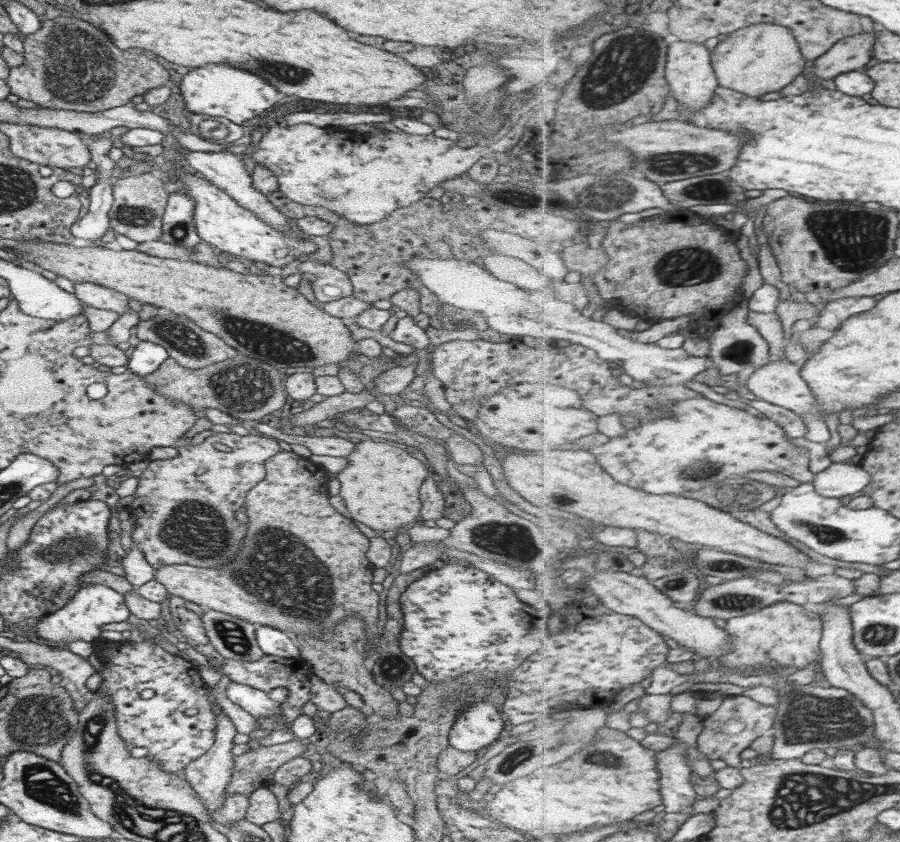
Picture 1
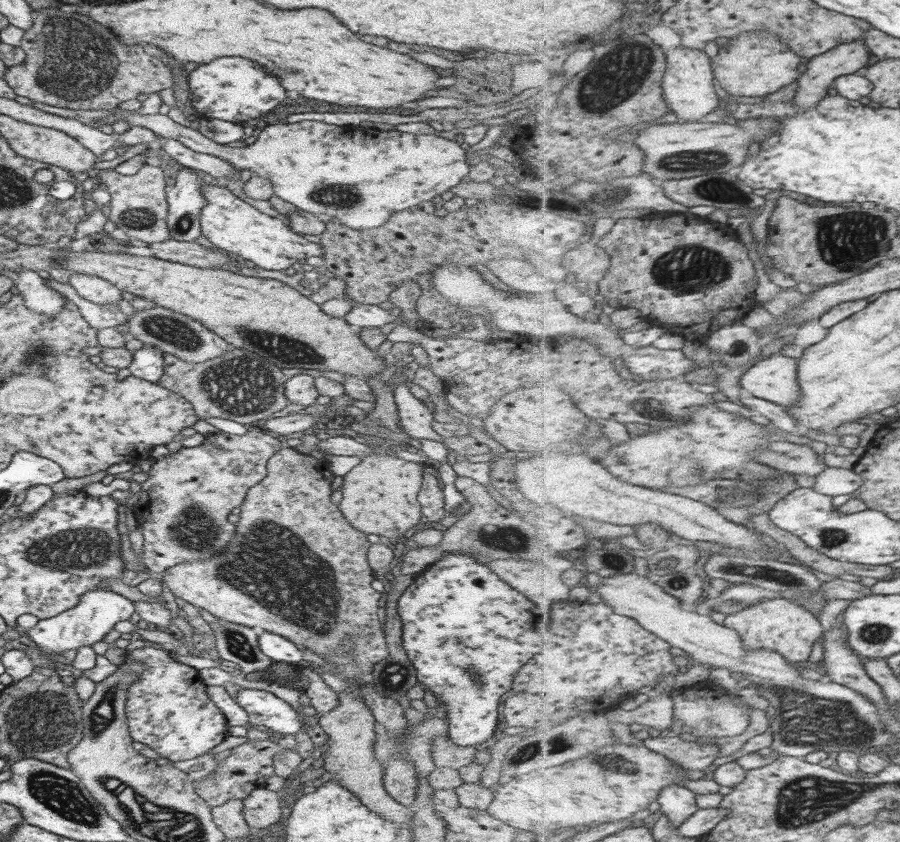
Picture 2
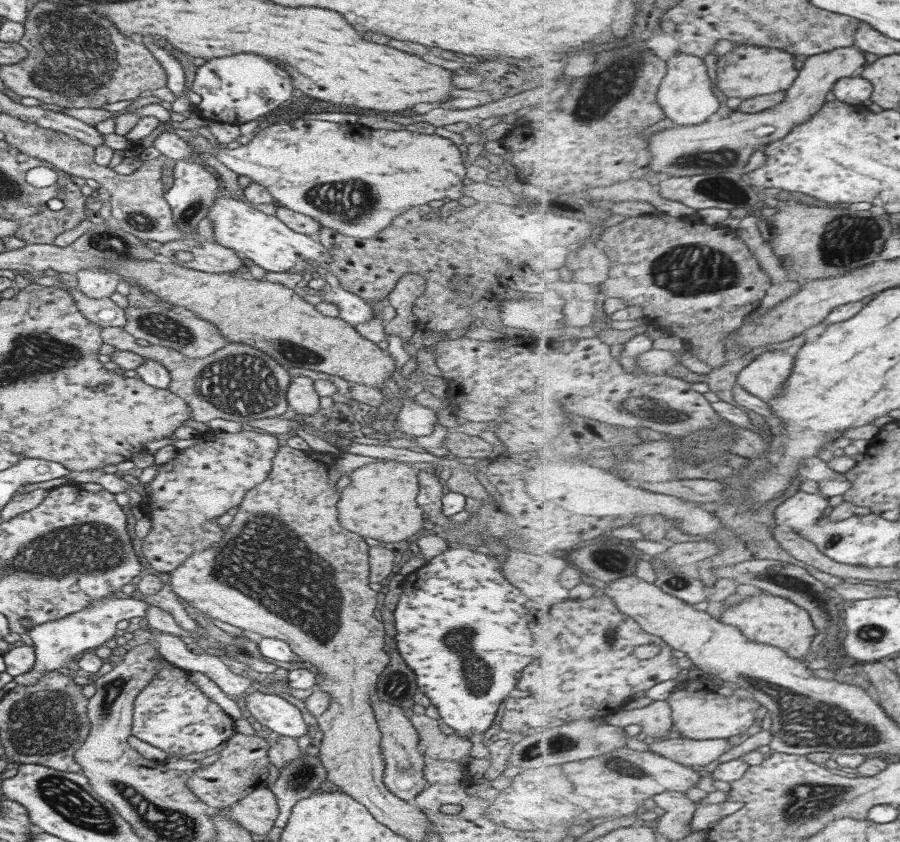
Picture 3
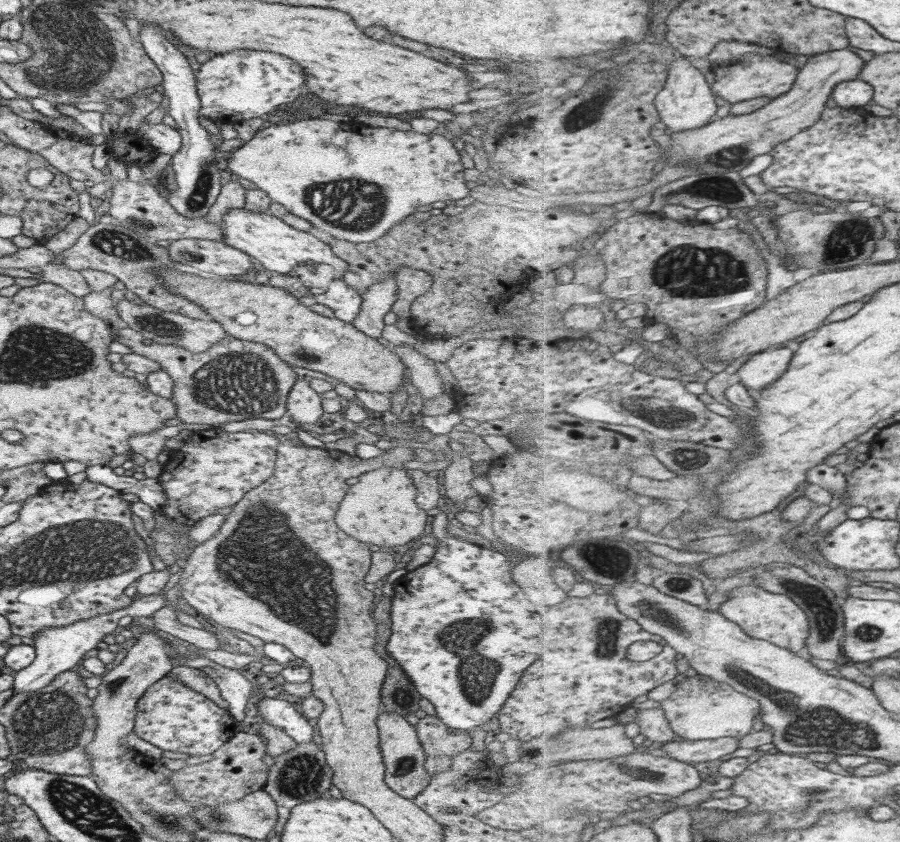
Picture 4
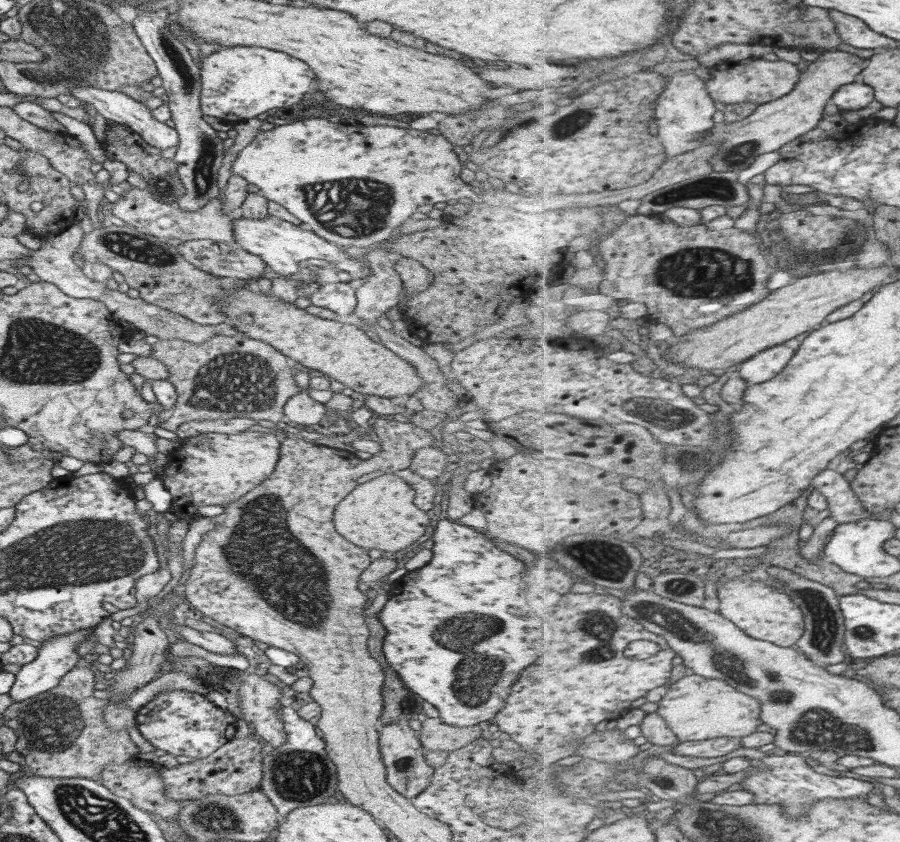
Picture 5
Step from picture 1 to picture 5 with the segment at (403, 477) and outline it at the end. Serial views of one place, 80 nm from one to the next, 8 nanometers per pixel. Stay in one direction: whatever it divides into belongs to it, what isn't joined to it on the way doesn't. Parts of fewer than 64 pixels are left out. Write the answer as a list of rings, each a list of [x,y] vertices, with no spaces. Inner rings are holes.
[[[383,473],[369,482],[363,482],[346,494],[333,512],[333,524],[345,540],[365,550],[375,548],[380,552],[394,553],[415,542],[425,532],[429,522],[428,513],[419,510],[412,501],[414,490],[395,476]]]

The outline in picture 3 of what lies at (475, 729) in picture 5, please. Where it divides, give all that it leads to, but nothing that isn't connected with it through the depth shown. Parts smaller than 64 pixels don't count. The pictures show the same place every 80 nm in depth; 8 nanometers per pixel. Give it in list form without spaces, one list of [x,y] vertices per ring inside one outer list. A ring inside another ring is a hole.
[[[411,714],[408,718],[417,733],[417,744],[424,760],[452,760],[459,764],[468,758],[471,742],[457,734],[445,734],[437,723],[426,715]]]

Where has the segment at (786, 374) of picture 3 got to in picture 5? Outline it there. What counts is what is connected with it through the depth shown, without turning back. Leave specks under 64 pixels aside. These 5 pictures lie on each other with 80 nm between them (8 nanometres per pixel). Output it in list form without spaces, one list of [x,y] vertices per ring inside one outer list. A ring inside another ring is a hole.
[[[801,338],[769,348],[739,364],[738,378],[743,378],[749,384],[760,384],[781,374],[795,357],[802,342]]]

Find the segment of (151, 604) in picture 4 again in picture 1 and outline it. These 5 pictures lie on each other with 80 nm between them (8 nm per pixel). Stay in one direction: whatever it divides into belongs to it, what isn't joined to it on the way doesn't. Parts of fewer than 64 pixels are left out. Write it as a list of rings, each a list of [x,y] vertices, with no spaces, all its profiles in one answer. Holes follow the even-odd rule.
[[[85,584],[57,612],[37,620],[35,634],[49,645],[66,645],[67,641],[75,639],[91,643],[98,638],[100,626],[123,622],[129,615],[122,595],[115,589],[104,584]]]

